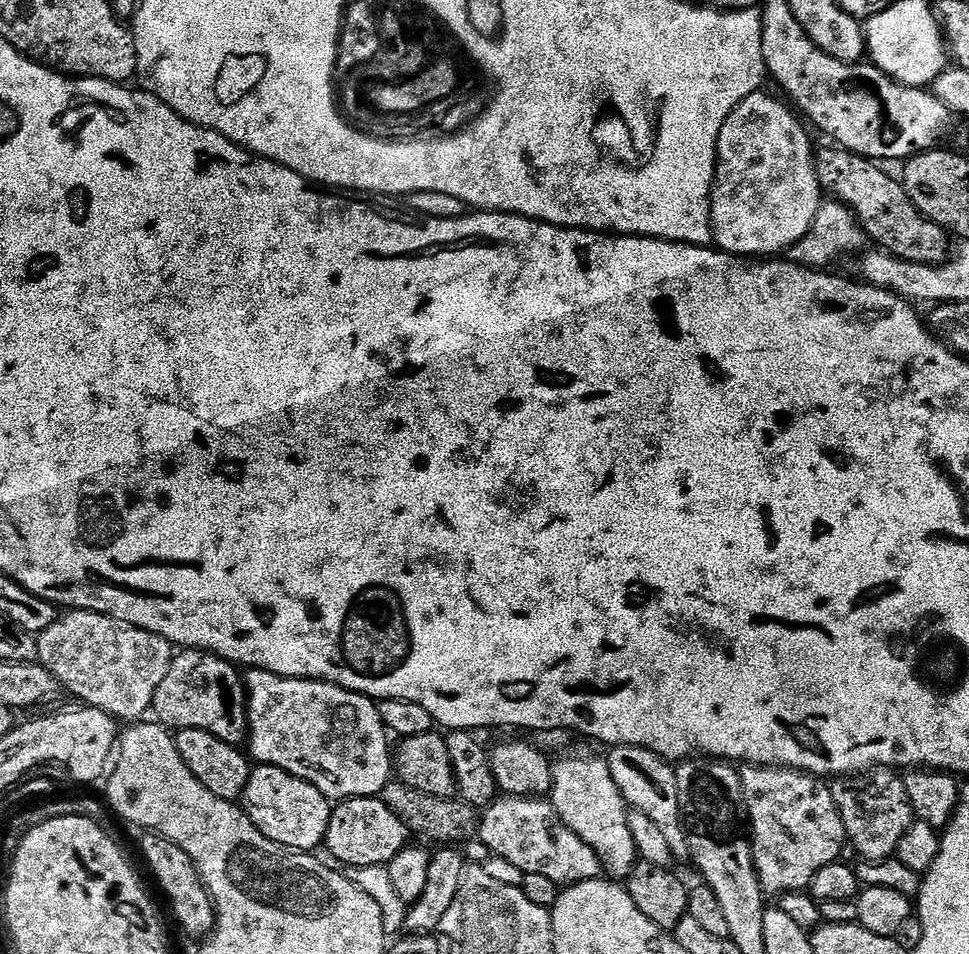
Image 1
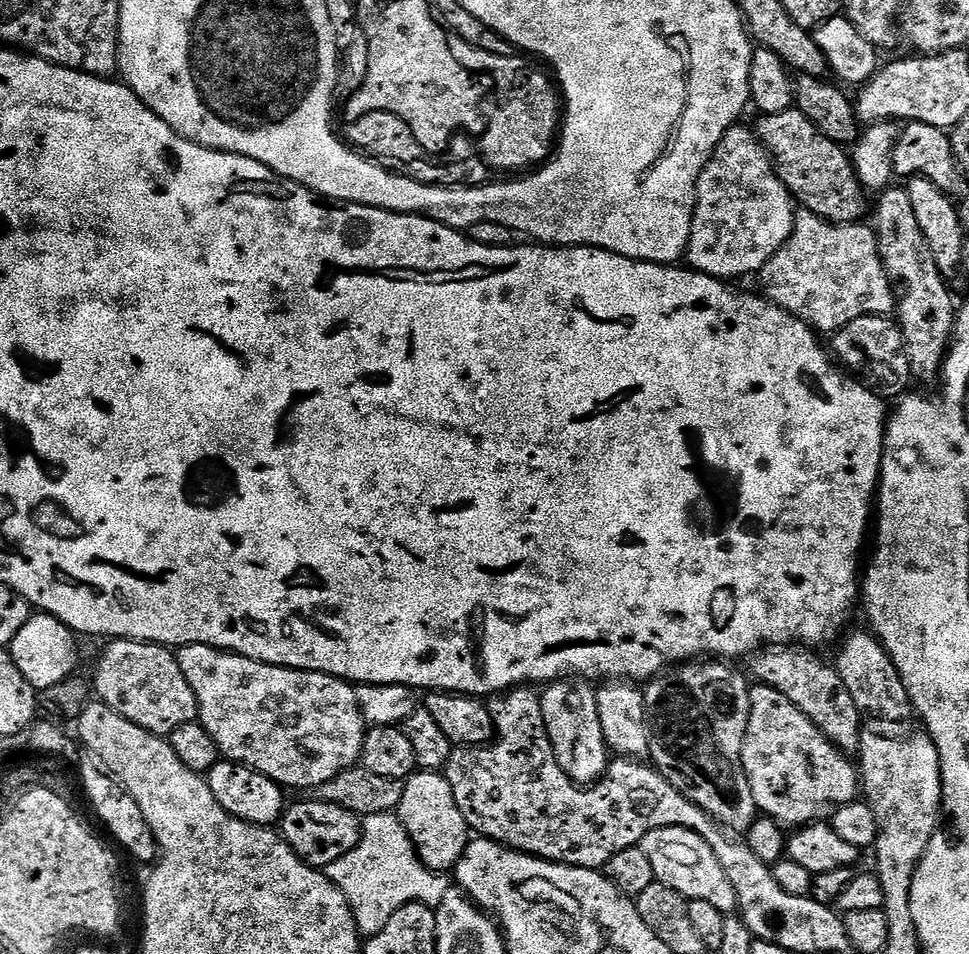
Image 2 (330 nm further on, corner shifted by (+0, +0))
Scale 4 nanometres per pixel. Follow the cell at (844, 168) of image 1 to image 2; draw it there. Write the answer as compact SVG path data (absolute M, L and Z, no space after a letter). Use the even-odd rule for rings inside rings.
M798 110L779 112L761 119L758 139L768 149L780 181L787 186L797 201L815 216L832 224L854 224L865 219L864 196L866 189L856 176L856 167L849 153L822 134Z

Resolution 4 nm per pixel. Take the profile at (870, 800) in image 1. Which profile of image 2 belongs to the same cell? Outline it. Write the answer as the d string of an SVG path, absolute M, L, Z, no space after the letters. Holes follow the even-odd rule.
M768 646L751 657L752 672L759 683L786 694L786 698L790 698L790 702L794 702L794 706L798 706L798 710L822 730L834 747L845 754L859 753L862 717L858 706L854 698L850 698L850 690L846 690L846 682L842 682L835 667L829 661L827 664L819 660L816 655L815 651L804 646Z

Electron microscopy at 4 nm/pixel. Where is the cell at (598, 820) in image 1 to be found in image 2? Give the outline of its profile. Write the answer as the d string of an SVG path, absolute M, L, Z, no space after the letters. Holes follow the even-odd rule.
M576 678L552 682L543 689L540 705L554 758L572 779L572 783L577 786L591 786L597 780L603 780L610 763L610 749L602 734L602 721L598 718L596 688L591 683L581 682Z

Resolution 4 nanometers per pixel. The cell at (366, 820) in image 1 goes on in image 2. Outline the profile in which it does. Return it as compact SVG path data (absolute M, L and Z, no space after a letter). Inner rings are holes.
M315 798L310 802L292 805L280 820L281 837L291 846L299 858L307 861L311 868L327 869L329 864L338 862L360 841L361 817L337 804L322 802Z

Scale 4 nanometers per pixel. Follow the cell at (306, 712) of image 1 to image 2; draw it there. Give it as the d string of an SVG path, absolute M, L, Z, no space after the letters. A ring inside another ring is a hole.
M188 644L179 649L176 661L182 666L182 674L186 674L186 682L190 682L190 690L194 690L198 722L227 759L266 774L275 784L288 790L314 790L322 786L322 782L330 782L330 778L360 764L366 725L358 706L356 688L349 681L321 672L263 664L205 644Z

